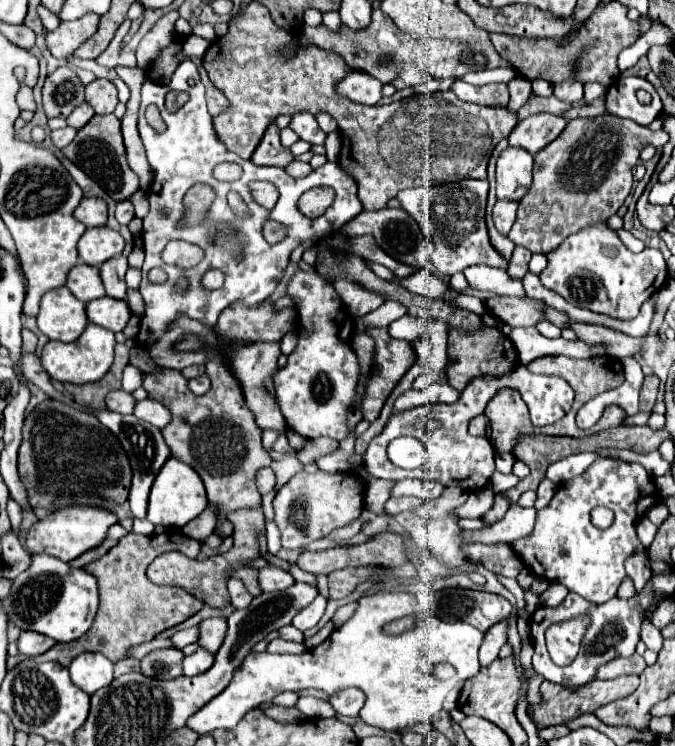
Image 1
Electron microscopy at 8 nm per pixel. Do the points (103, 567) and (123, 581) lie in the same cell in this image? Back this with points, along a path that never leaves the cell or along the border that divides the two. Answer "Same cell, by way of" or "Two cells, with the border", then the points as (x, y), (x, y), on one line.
Same cell, by way of (110, 579)

